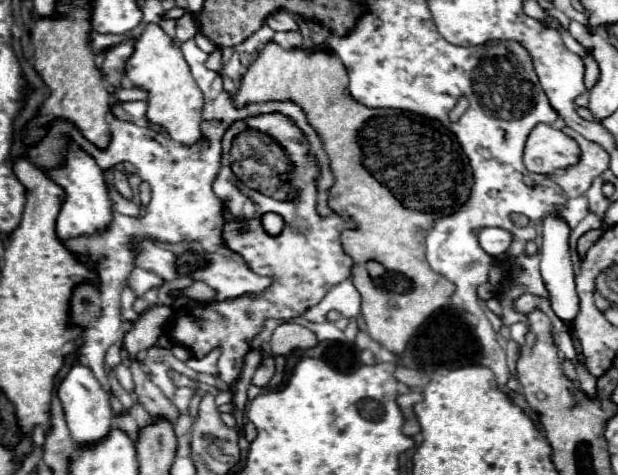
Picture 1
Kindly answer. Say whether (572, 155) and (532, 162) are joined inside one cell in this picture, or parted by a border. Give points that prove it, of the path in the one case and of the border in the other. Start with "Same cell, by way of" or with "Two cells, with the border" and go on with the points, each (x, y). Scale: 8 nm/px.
Same cell, by way of (549, 145), (527, 157)

